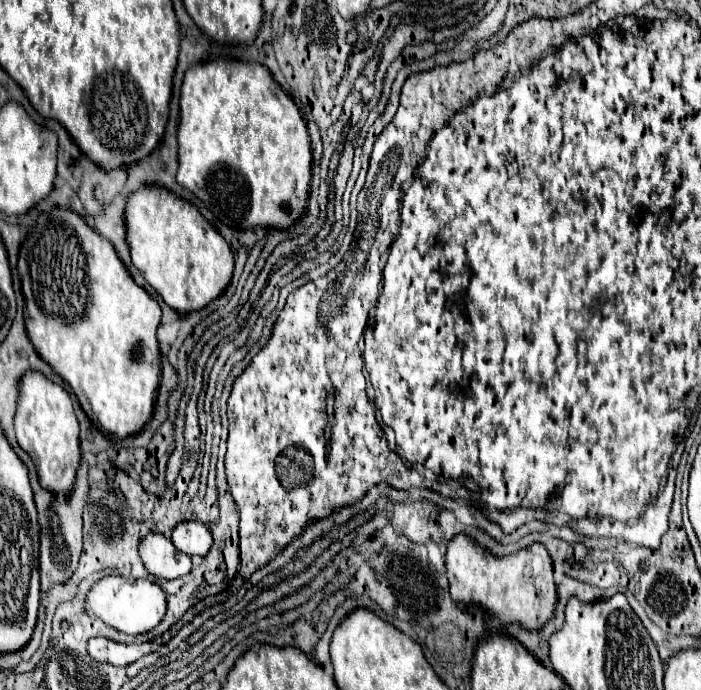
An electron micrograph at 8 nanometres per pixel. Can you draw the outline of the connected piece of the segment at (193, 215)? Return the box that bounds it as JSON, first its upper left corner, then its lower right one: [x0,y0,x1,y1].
[127,186,233,312]

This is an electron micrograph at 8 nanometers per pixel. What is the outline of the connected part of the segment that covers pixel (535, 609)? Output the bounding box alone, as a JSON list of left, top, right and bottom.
[445,536,557,630]

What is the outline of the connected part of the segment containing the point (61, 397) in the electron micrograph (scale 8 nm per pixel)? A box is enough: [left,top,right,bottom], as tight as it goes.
[15,370,81,494]

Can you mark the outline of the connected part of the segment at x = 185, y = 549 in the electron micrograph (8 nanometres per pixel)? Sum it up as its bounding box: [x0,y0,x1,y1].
[169,520,213,556]

